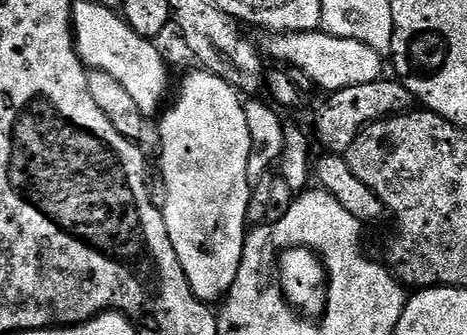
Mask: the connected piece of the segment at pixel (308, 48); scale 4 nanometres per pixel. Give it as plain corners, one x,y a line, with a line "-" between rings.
325,31
315,33
269,32
265,37
268,38
265,39
264,45
262,41
262,49
269,58
272,56
276,60
273,62
283,63
285,66
298,69
306,75
310,75
313,86
317,90
328,89
329,94
337,93
342,87
358,87
358,83
374,83
385,76
384,65
386,69
386,61
382,53
366,43
359,42
358,39
338,38

